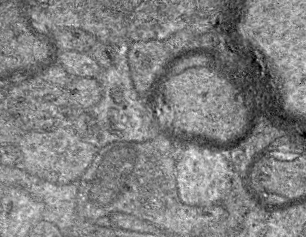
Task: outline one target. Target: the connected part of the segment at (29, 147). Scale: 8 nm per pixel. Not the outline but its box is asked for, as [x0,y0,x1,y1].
[17,126,98,185]

